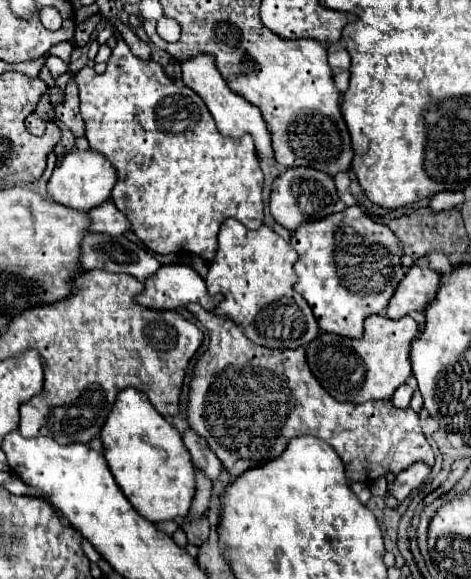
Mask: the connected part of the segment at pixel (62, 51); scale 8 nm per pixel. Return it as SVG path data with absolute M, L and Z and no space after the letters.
M62 42L56 44L50 48L50 54L54 54L54 56L58 56L58 58L62 58L66 64L70 62L70 52L73 50L73 45L70 42Z

